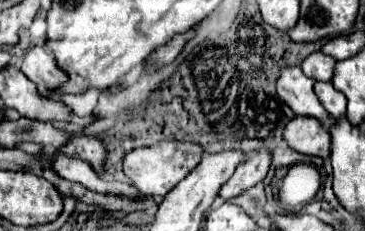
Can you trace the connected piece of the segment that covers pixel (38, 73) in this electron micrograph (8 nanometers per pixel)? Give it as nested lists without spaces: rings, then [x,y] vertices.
[[[45,47],[27,49],[23,55],[21,71],[37,87],[45,87],[41,91],[51,91],[51,87],[55,87],[55,83],[63,83],[63,79],[67,79],[67,75],[63,75],[63,71],[59,71],[55,67],[55,59]]]

